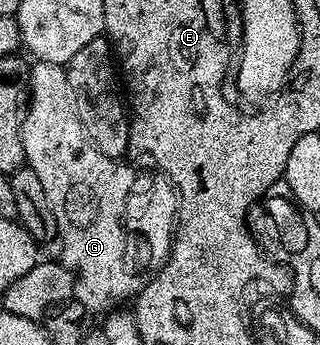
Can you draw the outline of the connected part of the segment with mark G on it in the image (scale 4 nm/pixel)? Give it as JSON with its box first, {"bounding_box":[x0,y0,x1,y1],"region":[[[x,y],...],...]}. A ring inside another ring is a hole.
{"bounding_box":[21,61,179,315],"region":[[[37,61],[30,68],[29,84],[27,86],[27,108],[24,110],[21,118],[21,138],[23,139],[23,151],[25,152],[25,165],[31,171],[35,171],[35,175],[39,175],[39,179],[43,183],[43,192],[47,194],[47,203],[51,203],[51,211],[55,211],[57,236],[59,238],[59,246],[61,245],[61,256],[59,257],[66,268],[73,273],[74,298],[90,314],[102,313],[102,315],[105,315],[118,307],[124,306],[121,305],[124,301],[132,302],[137,294],[140,293],[142,287],[164,267],[165,260],[169,258],[169,252],[173,249],[179,194],[173,188],[173,184],[169,182],[169,178],[165,174],[156,171],[145,171],[145,174],[138,179],[137,185],[134,185],[135,173],[133,170],[128,169],[125,165],[121,165],[125,163],[122,163],[120,160],[103,155],[103,151],[99,151],[99,147],[95,147],[95,143],[91,143],[87,131],[83,131],[83,123],[79,123],[79,111],[75,107],[75,95],[71,95],[71,83],[67,79],[65,70],[66,66],[64,65],[56,65],[46,61]]]}

